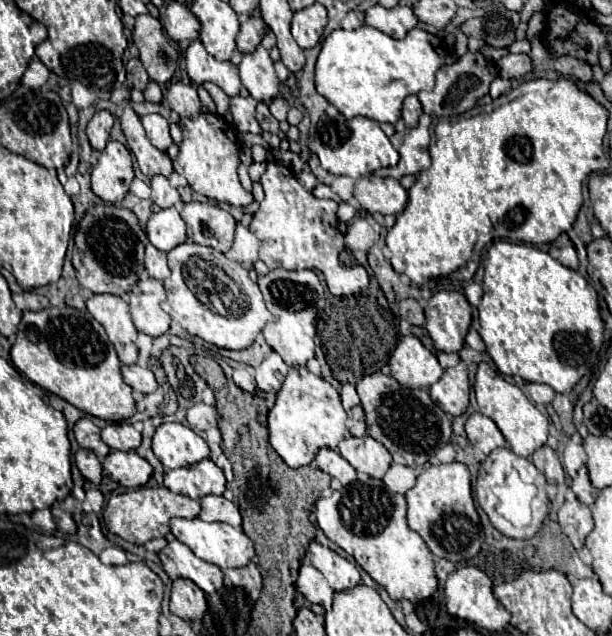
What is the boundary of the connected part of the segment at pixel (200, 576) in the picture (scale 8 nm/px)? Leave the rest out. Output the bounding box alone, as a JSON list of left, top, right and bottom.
[159,540,224,594]

